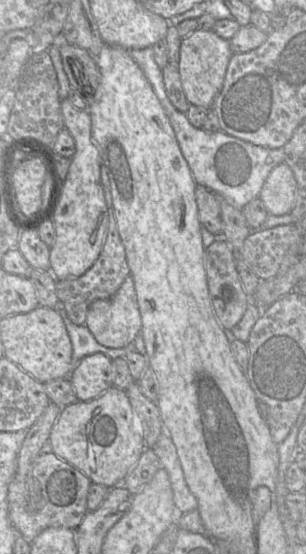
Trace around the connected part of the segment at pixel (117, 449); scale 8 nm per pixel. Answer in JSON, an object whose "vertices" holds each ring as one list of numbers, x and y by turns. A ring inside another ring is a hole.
{"vertices":[[110,387,107,389,103,394,101,394,99,397,88,401,78,401,74,404,68,405,65,408,60,410,59,417,57,421,55,422,54,426,52,427,52,430,50,432,49,436,49,442,52,446,53,453,63,461,67,462,74,468,78,469,82,473,84,473,92,483,104,485,107,488,111,489,113,487,124,487,123,481,125,477,135,468,137,465,142,453,148,449,146,448,146,444,144,442,144,438,142,436,142,427,139,419,135,415,128,397,125,394,125,391,121,391,116,387]]}

